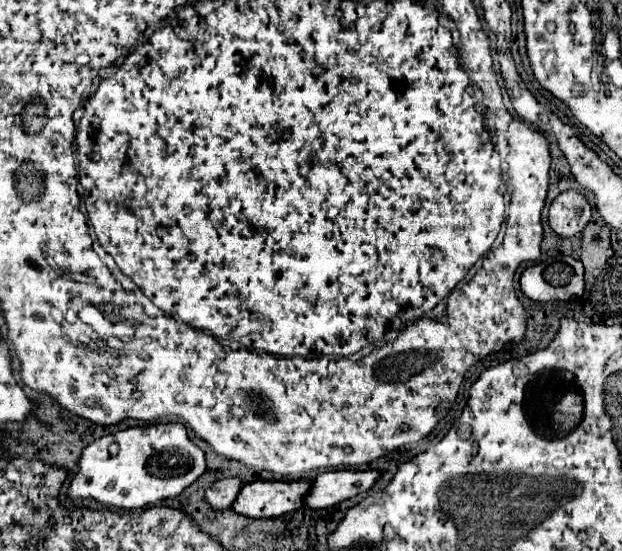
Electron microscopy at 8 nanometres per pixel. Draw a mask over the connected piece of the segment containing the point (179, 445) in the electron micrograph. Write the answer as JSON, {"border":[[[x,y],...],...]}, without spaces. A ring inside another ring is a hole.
{"border":[[[158,423],[148,427],[130,427],[106,437],[92,441],[78,459],[78,471],[68,487],[68,499],[72,501],[86,501],[94,499],[106,507],[120,507],[120,509],[142,509],[156,505],[164,499],[174,499],[180,495],[188,485],[192,485],[202,473],[206,471],[204,453],[188,439],[188,431],[184,423]]]}

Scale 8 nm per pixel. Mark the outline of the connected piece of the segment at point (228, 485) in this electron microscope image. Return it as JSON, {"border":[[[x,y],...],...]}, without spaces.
{"border":[[[238,477],[216,481],[206,489],[206,503],[212,509],[228,509],[234,503],[240,487],[242,487],[242,481]]]}

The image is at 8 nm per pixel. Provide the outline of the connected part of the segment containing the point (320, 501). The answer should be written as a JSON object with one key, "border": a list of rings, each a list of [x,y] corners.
{"border":[[[328,471],[314,479],[304,497],[304,505],[312,509],[332,507],[344,499],[368,491],[378,479],[378,471]]]}

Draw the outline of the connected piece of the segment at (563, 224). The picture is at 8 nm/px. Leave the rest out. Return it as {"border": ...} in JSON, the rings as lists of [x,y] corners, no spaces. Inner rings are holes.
{"border":[[[564,191],[552,201],[548,223],[556,235],[574,237],[582,233],[590,217],[592,217],[592,211],[586,197],[576,191]]]}

